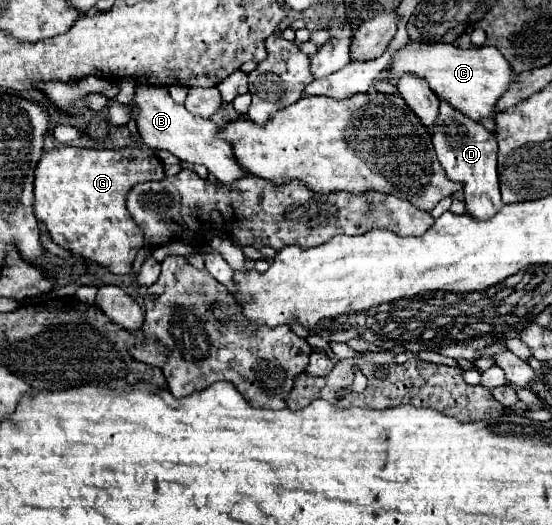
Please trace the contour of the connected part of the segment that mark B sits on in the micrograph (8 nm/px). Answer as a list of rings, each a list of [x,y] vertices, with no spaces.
[[[138,85],[134,93],[134,105],[128,105],[130,119],[136,121],[138,133],[142,141],[150,149],[164,149],[176,155],[184,163],[200,163],[204,165],[220,183],[232,183],[246,175],[246,171],[236,163],[232,155],[232,145],[218,137],[220,127],[204,117],[192,115],[184,105],[178,105],[166,87]]]

